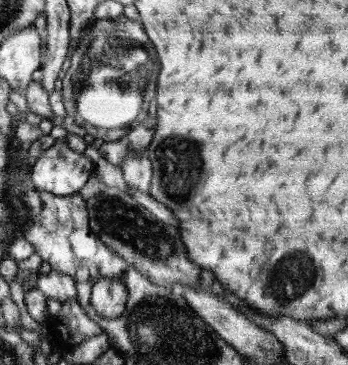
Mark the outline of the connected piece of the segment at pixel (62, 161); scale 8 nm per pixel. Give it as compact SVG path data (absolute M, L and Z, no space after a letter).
M56 139L54 144L44 150L32 167L32 184L41 192L50 192L56 196L74 195L88 183L91 172L95 170L94 162L85 153L78 153L68 147L68 141Z

